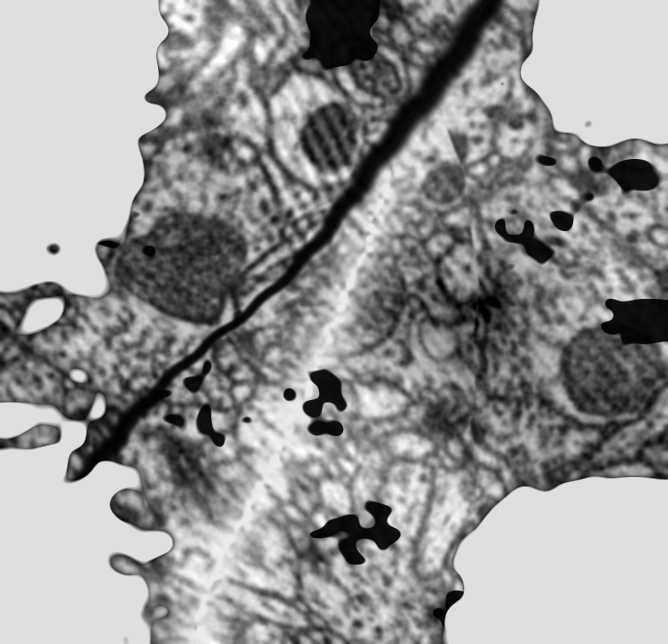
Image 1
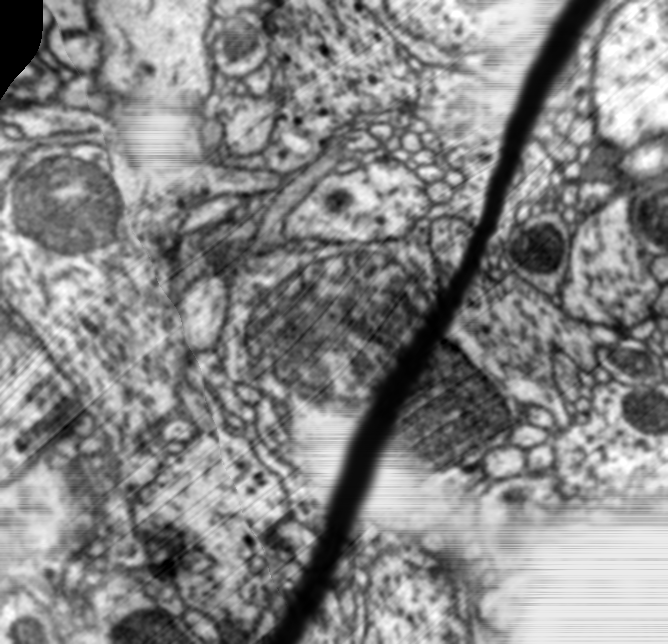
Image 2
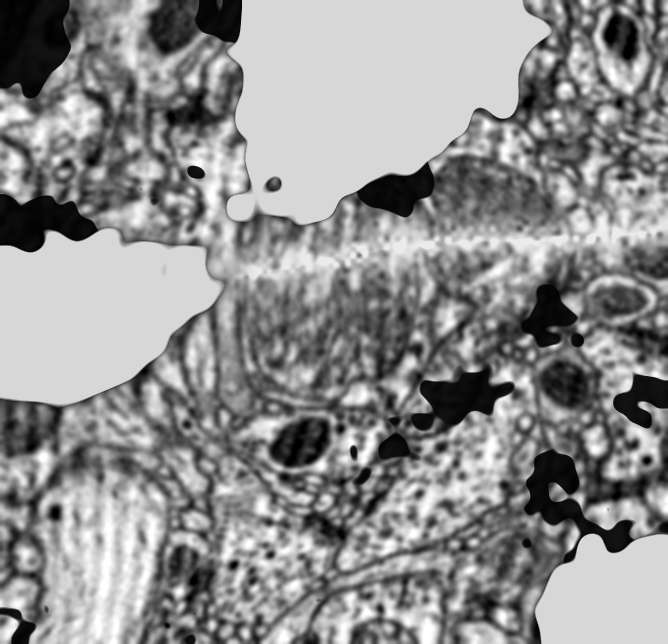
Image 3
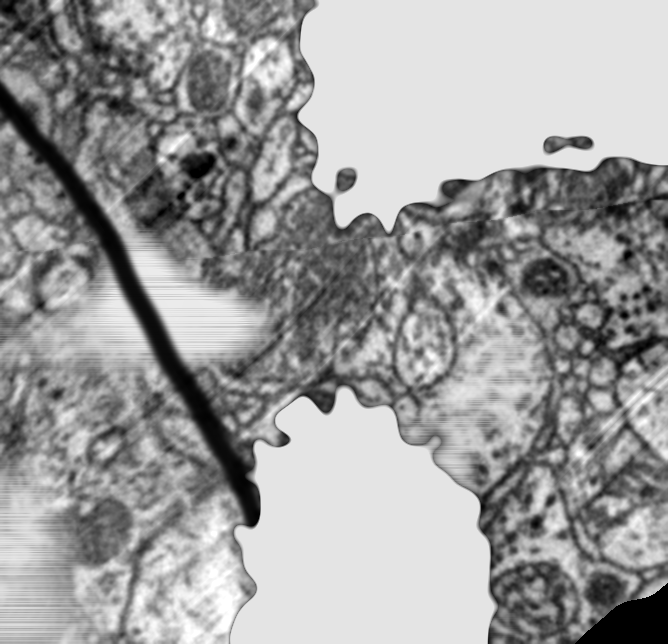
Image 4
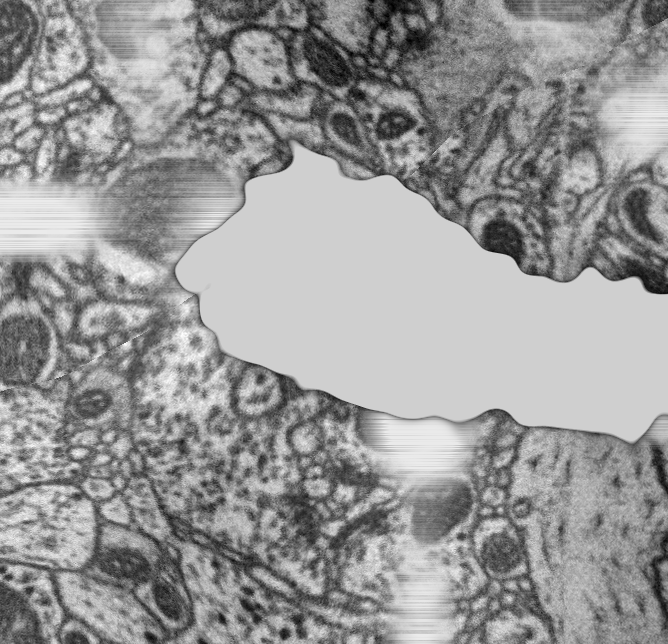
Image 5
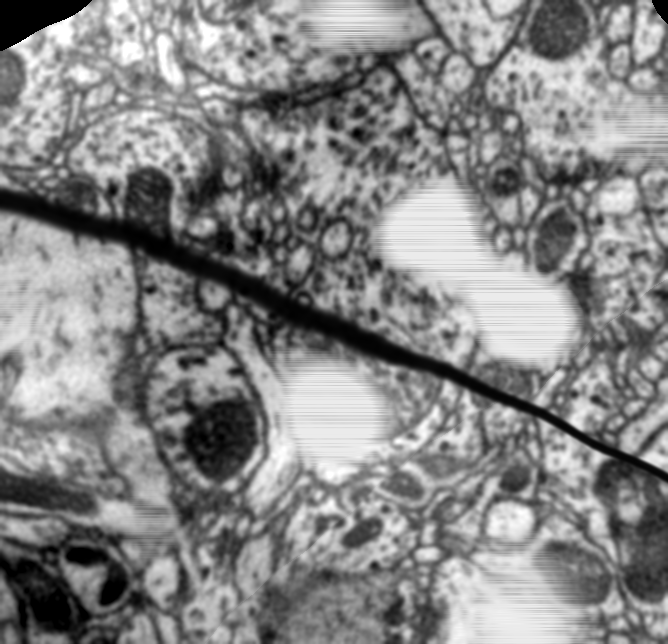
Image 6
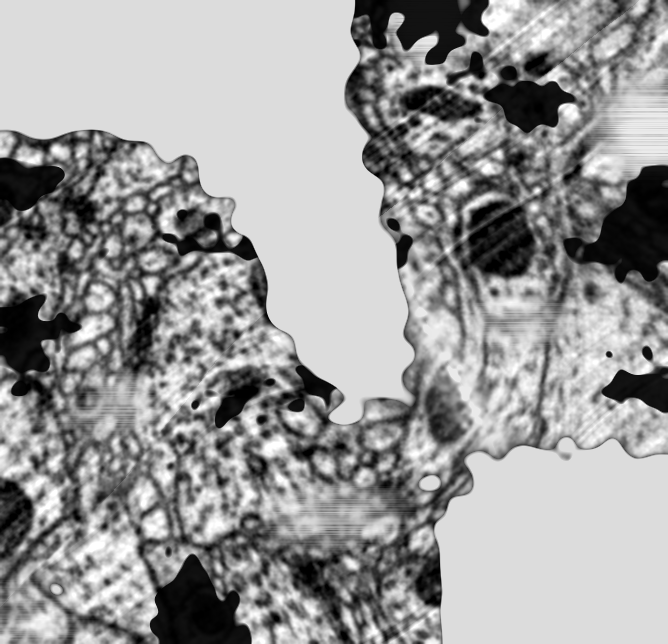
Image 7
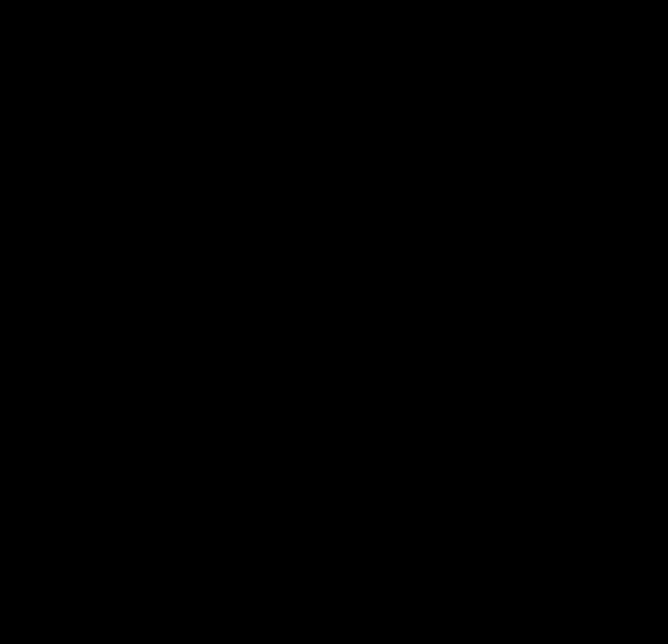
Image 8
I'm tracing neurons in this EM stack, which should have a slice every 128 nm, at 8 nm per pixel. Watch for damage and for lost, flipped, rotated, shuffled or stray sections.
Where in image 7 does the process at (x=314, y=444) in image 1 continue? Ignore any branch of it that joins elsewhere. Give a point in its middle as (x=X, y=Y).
(x=449, y=415)

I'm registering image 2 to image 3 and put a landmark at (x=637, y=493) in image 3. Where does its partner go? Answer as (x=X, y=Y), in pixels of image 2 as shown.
(x=632, y=154)

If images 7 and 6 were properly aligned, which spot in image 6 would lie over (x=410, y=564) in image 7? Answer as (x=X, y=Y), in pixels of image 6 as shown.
(x=187, y=197)

